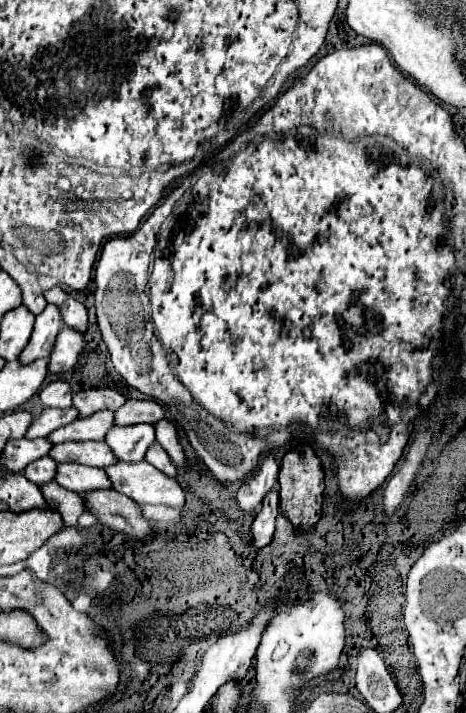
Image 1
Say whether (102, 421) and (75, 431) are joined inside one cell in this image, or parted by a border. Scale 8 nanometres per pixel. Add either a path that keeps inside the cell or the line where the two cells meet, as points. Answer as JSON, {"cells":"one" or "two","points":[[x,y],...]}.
{"cells":"one","points":[[88,424]]}

